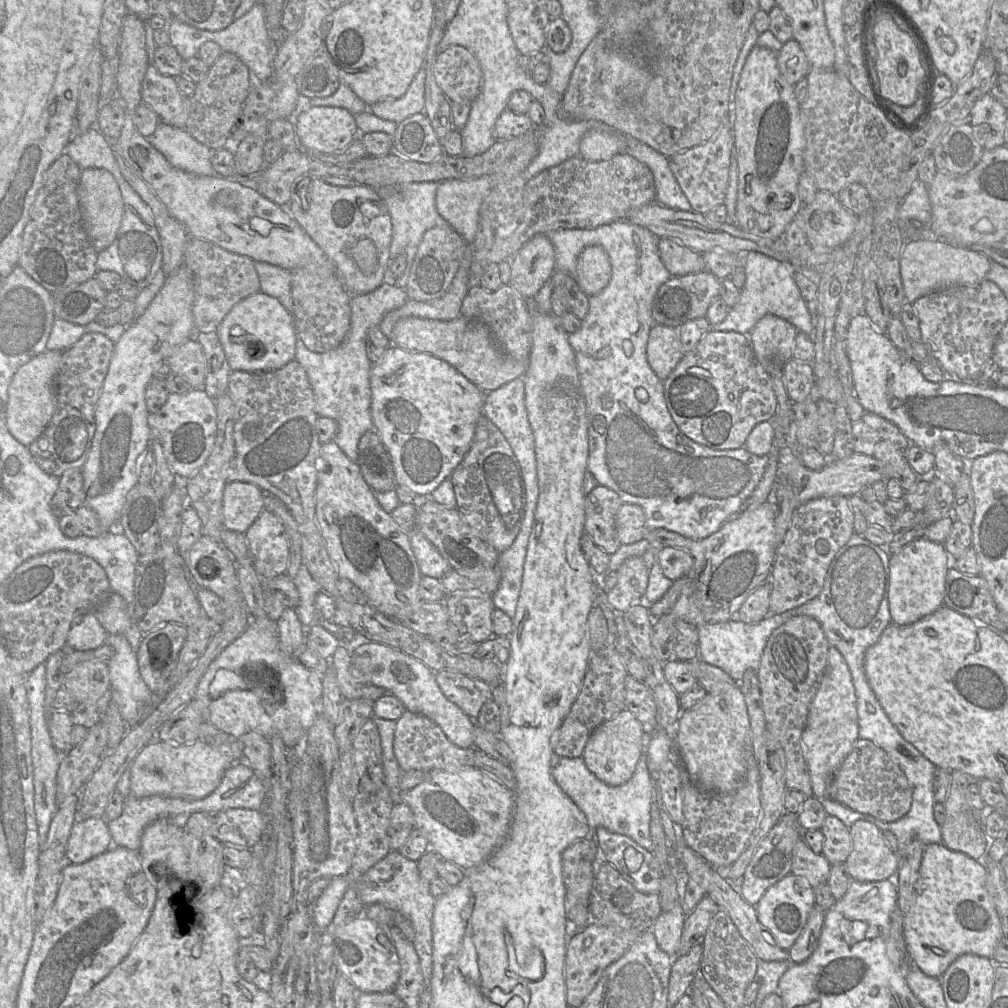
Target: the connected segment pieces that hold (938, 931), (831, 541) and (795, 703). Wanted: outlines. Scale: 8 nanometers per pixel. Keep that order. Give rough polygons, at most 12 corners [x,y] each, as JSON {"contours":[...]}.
{"contours":[[[925,846],[904,916],[913,964],[940,978],[1004,934],[986,867]],[[846,496],[797,508],[776,550],[770,614],[822,592],[854,533]],[[816,619],[772,632],[757,670],[786,787],[813,790],[801,737],[826,670]]]}

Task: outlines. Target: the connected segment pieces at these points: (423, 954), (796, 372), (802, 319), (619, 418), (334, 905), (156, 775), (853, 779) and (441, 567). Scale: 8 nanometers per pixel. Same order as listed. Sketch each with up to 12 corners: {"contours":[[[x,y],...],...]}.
{"contours":[[[391,850],[357,881],[365,906],[407,918],[423,982],[435,899],[417,861]],[[790,359],[783,383],[792,403],[814,396],[810,362]],[[744,256],[737,303],[709,330],[748,335],[771,314],[812,337],[790,264]],[[629,221],[545,234],[608,285],[568,334],[586,402],[582,490],[692,540],[737,515],[768,455],[673,421],[646,347],[671,278]],[[345,875],[331,878],[311,906],[317,930],[331,923],[347,886]],[[154,739],[129,767],[131,795],[202,799],[233,763],[199,739]],[[859,738],[828,797],[893,822],[912,789],[882,748]],[[419,531],[410,544],[422,575],[441,579],[451,570]]]}

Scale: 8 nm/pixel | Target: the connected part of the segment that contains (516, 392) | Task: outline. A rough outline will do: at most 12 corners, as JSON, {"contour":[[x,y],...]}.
{"contour":[[523,377],[485,394],[483,414],[520,465],[531,533],[539,493]]}

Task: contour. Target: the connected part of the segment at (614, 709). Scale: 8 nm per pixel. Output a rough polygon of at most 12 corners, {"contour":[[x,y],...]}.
{"contour":[[619,653],[590,658],[581,690],[552,734],[582,757],[592,732],[626,709]]}

